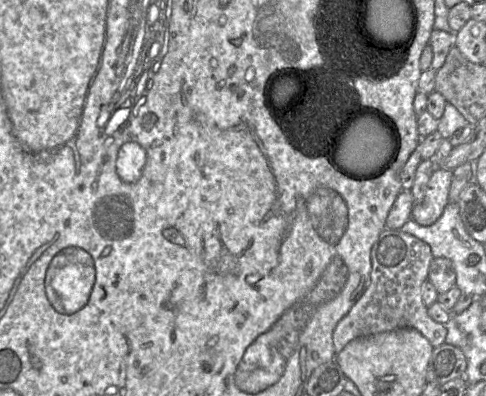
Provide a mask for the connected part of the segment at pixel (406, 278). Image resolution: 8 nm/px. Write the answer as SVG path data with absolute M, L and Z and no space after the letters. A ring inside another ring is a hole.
M385 228L371 248L370 282L364 293L333 331L333 346L337 355L351 340L399 328L419 331L433 347L445 343L447 329L434 321L422 300L422 284L428 280L433 259L430 246L401 230Z

